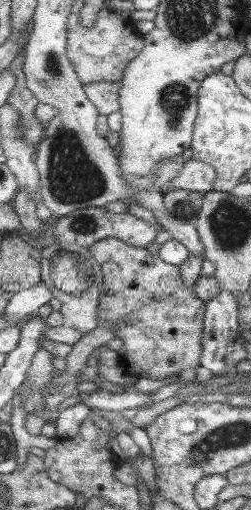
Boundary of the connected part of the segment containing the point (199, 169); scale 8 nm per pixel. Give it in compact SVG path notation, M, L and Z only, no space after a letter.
M192 159L185 165L184 171L172 183L164 188L163 193L167 195L174 190L197 191L211 195L216 190L216 182L219 173L212 164Z

